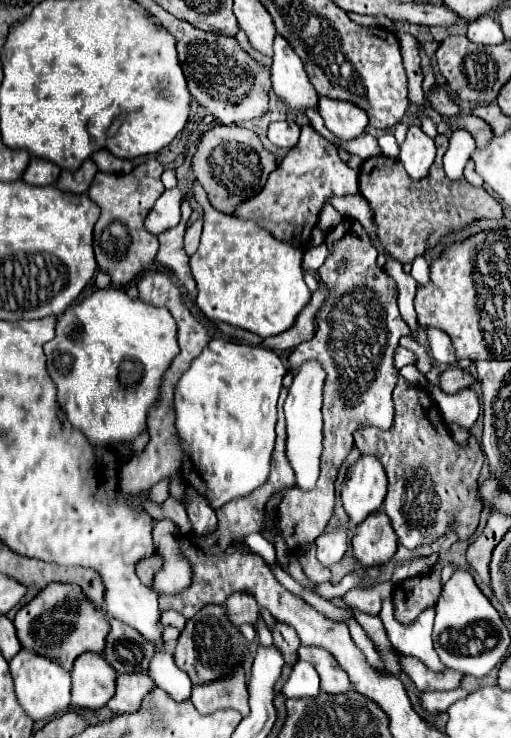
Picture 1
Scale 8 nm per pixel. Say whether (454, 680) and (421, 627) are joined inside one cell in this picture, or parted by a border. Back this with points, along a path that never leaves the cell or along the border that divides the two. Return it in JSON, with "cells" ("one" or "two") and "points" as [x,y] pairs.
{"cells":"two","points":[[400,654],[416,657],[416,659],[425,663],[435,672],[444,672],[447,669]]}

